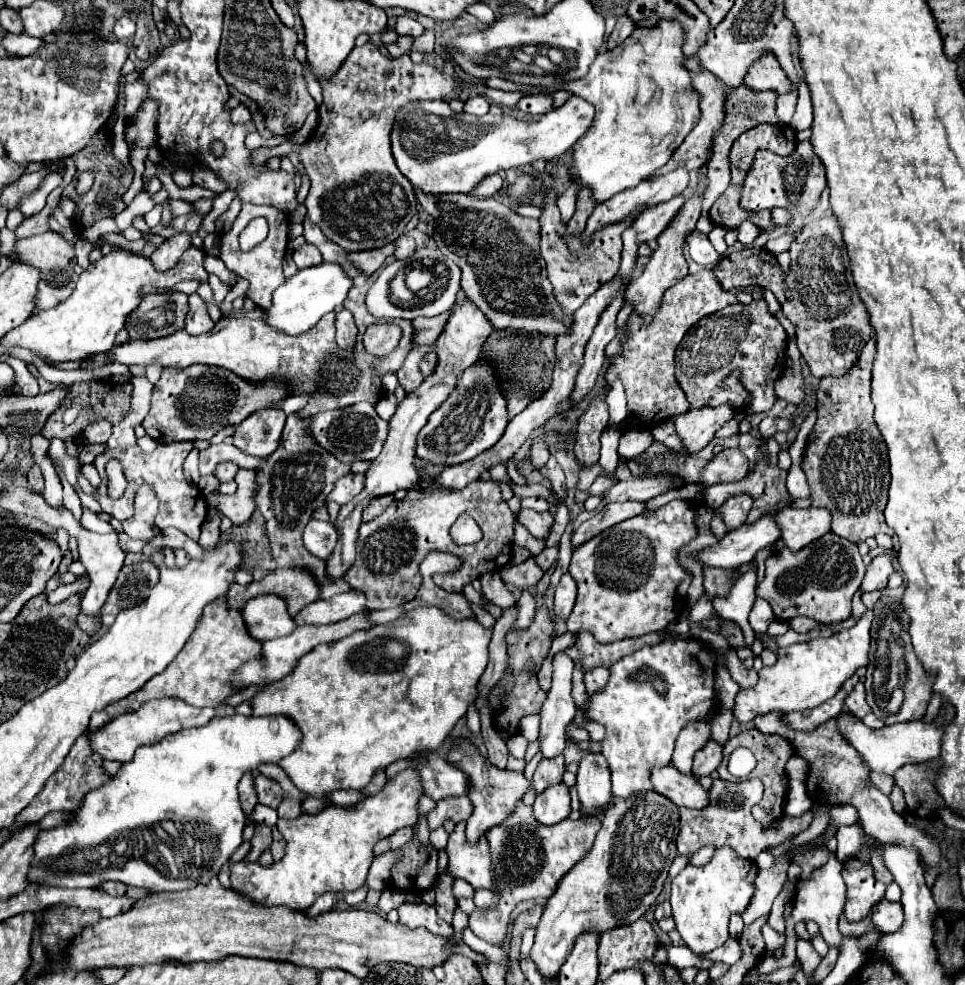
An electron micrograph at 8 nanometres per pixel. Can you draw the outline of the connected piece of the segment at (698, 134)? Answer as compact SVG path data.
M711 72L693 74L693 82L695 82L695 90L701 90L701 96L703 96L701 98L701 120L687 134L687 138L683 140L683 144L673 152L673 158L667 162L667 166L661 168L661 170L657 170L655 174L665 174L665 170L673 170L673 166L689 166L689 170L701 168L713 156L713 138L721 130L721 126L725 122L725 100L727 100L727 94L731 90L735 90L735 88L729 86L729 84L725 84L725 82L721 82L721 78L717 78Z

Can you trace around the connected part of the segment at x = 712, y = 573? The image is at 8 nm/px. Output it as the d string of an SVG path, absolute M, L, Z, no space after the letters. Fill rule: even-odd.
M705 566L703 568L703 586L705 586L705 594L713 600L713 598L725 598L733 584L739 580L741 572L737 568L725 570L725 568L713 568L713 566Z

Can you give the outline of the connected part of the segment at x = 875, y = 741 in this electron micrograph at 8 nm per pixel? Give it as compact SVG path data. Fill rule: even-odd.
M845 710L835 720L837 720L839 732L861 754L863 762L867 764L867 768L871 772L881 772L881 774L893 776L905 764L917 764L917 762L925 762L925 760L939 756L941 730L935 728L933 722L925 724L923 720L917 720L917 722L909 722L909 724L893 724L893 726L883 726L881 730L871 730L857 716L853 716L851 712L845 712Z

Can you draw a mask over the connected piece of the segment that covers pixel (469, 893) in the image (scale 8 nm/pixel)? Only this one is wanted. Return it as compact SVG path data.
M455 880L455 882L453 882L453 896L455 896L455 900L473 898L473 888L471 888L469 882L465 882L465 880Z

